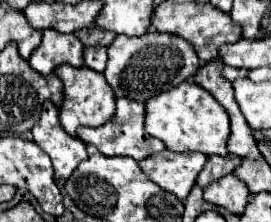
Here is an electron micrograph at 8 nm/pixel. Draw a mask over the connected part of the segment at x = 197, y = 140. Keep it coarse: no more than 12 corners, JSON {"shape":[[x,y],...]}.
{"shape":[[195,82],[145,104],[173,152],[227,154],[229,116]]}

